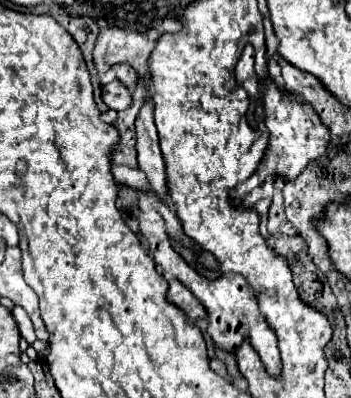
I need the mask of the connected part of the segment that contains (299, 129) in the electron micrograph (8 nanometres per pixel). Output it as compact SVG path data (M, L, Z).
M248 44L238 60L238 66L236 66L236 80L248 90L250 94L250 106L247 112L247 119L253 128L257 127L255 122L255 103L260 98L262 102L262 110L264 110L264 124L270 132L270 138L268 138L268 146L266 146L266 154L262 156L262 162L256 170L256 174L252 174L246 182L242 182L242 186L236 186L230 190L230 198L240 202L244 200L244 196L264 184L264 180L268 176L282 176L284 180L292 180L296 178L306 166L308 162L320 158L322 154L326 154L326 148L328 148L328 142L330 142L330 130L326 124L322 124L320 116L316 114L314 106L306 104L304 98L300 98L298 94L292 94L292 92L284 92L280 90L274 80L268 76L268 78L260 78L256 72L254 72L254 48Z

